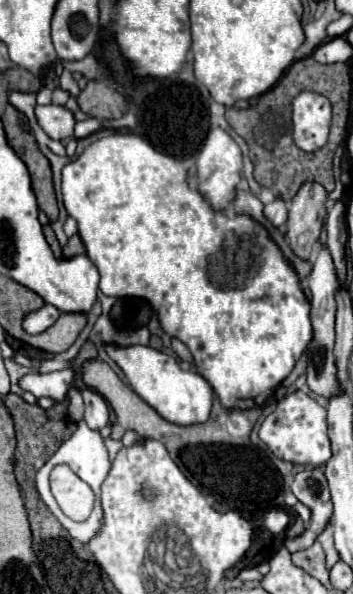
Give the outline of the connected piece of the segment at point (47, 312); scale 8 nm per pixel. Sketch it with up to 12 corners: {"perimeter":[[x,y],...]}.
{"perimeter":[[54,305],[30,313],[24,319],[28,333],[42,333],[60,317]]}

